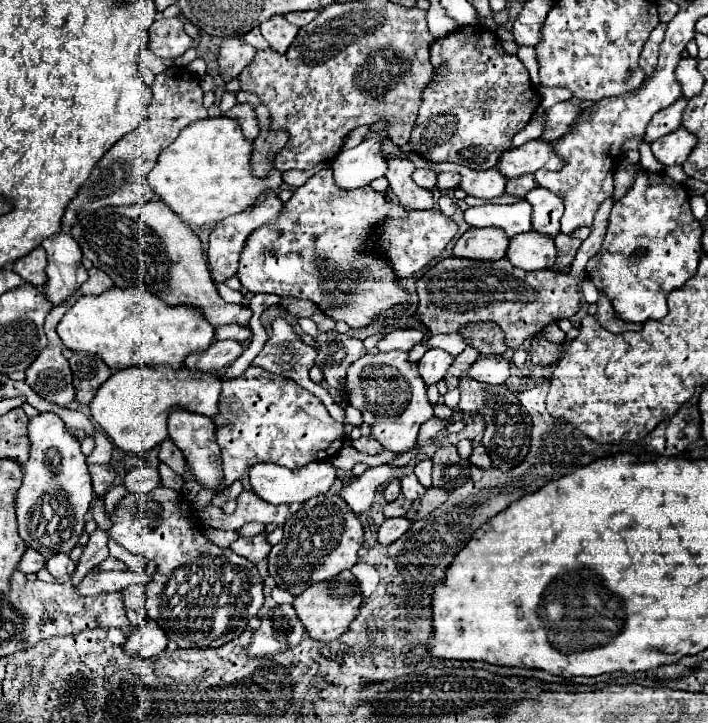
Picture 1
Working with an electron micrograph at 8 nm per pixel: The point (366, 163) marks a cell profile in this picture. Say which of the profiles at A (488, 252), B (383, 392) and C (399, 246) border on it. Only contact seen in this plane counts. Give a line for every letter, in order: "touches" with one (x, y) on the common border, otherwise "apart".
A: apart
B: apart
C: apart

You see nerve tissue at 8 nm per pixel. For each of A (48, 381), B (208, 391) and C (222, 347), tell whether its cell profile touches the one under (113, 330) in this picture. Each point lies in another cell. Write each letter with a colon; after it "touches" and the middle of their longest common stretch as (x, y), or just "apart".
A: touches (59, 322)
B: touches (150, 366)
C: touches (197, 352)

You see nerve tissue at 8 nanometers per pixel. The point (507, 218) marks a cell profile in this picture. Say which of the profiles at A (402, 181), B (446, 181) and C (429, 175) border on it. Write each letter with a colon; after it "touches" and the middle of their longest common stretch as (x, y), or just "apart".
A: apart
B: apart
C: apart

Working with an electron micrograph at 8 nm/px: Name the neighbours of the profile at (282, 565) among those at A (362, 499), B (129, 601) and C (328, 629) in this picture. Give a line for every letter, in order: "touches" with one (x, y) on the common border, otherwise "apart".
A: touches (348, 505)
B: apart
C: touches (322, 580)

